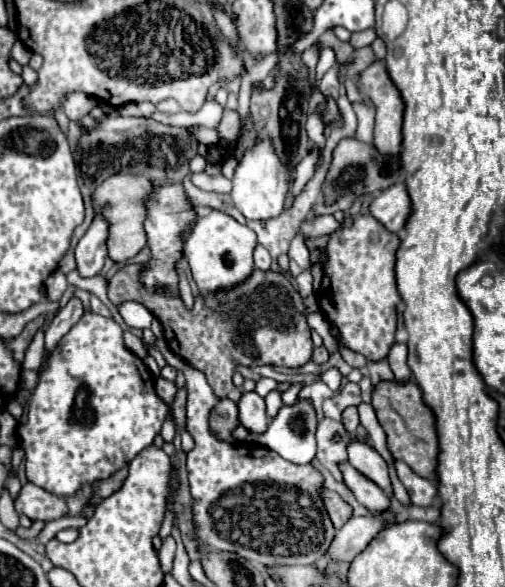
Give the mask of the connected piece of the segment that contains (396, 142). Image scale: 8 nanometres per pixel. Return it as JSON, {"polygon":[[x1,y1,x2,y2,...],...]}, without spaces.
{"polygon":[[385,59,371,63,357,81,357,87,375,103,375,141,373,145,383,155,399,155,401,147,401,125,403,125,403,99,399,89,393,85]]}

